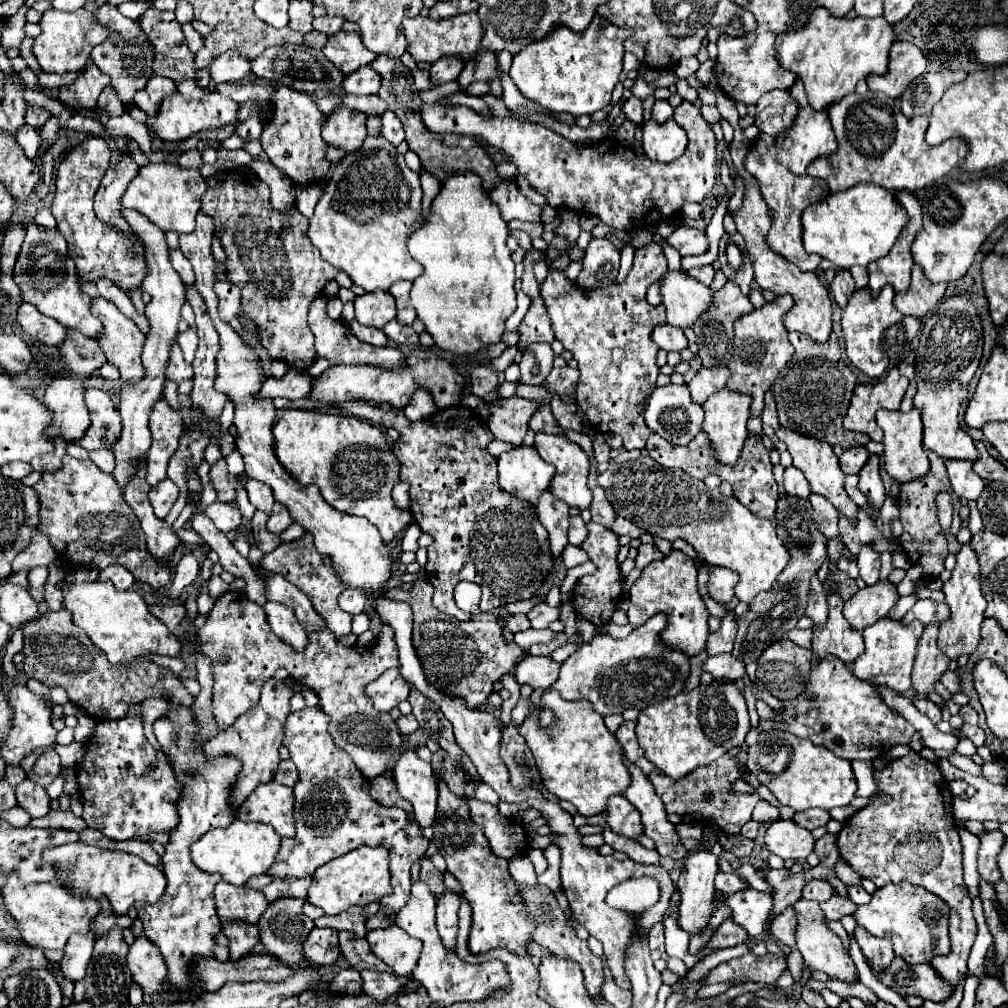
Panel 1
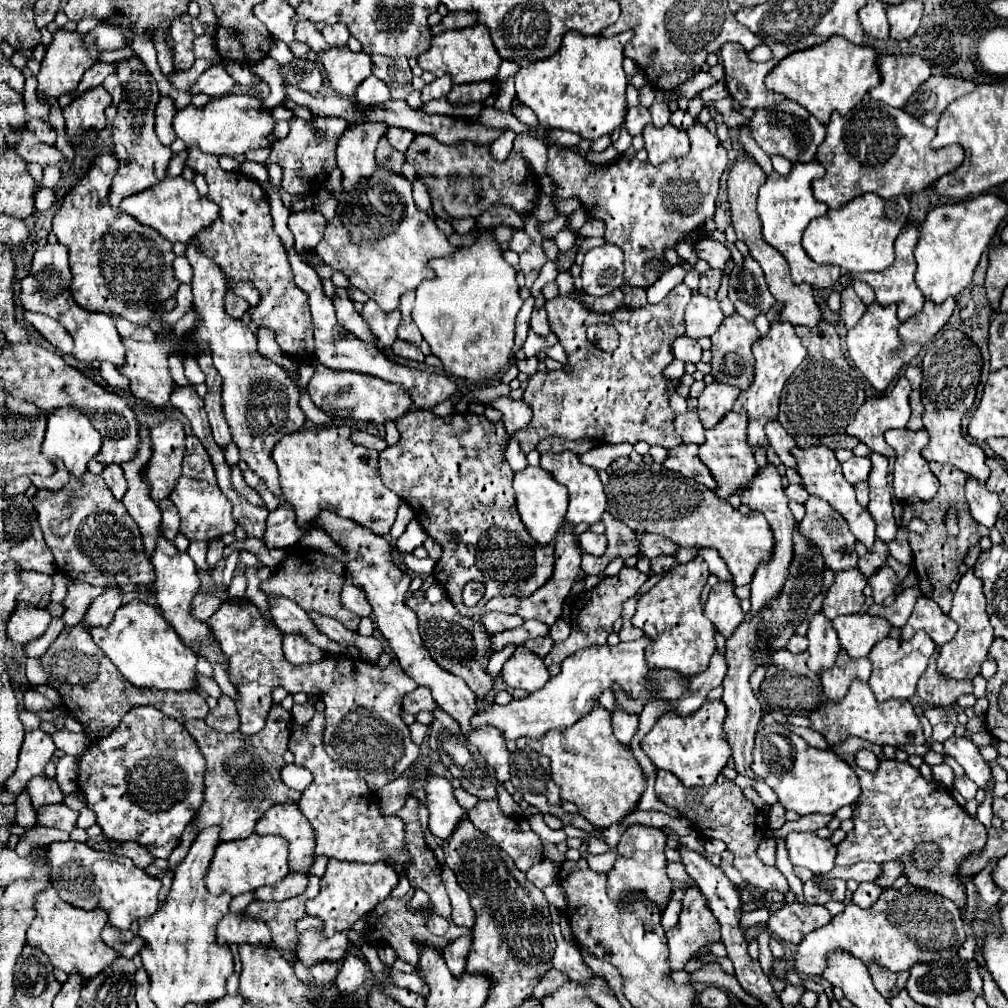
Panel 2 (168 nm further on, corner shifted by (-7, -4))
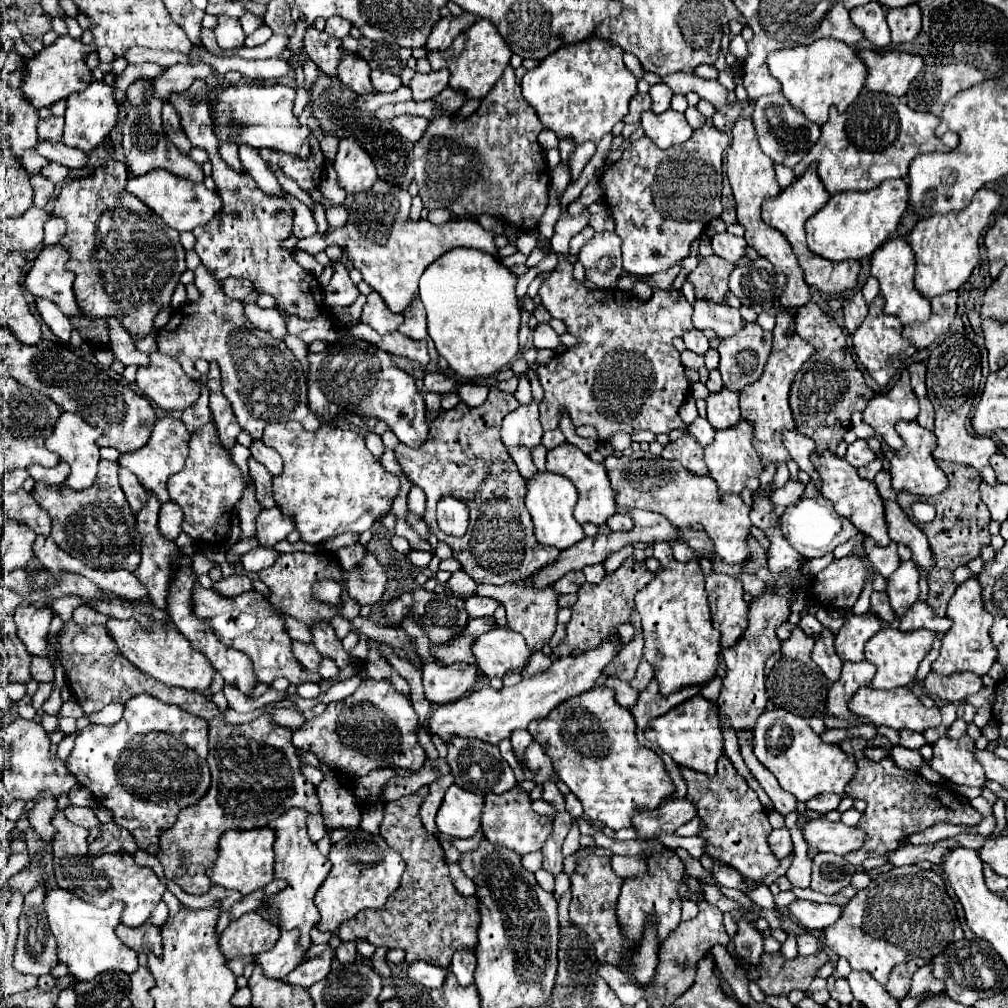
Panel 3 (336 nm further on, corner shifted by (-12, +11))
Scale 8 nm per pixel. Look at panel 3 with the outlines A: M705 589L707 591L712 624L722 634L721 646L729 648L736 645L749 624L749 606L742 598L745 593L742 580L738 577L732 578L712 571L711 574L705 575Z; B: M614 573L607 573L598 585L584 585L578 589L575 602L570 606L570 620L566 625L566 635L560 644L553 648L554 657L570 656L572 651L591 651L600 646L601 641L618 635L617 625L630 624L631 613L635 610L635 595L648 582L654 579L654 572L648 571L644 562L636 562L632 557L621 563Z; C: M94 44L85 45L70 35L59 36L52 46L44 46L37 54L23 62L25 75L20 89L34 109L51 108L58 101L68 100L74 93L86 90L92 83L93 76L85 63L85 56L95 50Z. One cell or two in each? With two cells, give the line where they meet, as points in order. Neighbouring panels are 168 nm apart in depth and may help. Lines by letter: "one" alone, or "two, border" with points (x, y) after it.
A: one
B: one
C: one

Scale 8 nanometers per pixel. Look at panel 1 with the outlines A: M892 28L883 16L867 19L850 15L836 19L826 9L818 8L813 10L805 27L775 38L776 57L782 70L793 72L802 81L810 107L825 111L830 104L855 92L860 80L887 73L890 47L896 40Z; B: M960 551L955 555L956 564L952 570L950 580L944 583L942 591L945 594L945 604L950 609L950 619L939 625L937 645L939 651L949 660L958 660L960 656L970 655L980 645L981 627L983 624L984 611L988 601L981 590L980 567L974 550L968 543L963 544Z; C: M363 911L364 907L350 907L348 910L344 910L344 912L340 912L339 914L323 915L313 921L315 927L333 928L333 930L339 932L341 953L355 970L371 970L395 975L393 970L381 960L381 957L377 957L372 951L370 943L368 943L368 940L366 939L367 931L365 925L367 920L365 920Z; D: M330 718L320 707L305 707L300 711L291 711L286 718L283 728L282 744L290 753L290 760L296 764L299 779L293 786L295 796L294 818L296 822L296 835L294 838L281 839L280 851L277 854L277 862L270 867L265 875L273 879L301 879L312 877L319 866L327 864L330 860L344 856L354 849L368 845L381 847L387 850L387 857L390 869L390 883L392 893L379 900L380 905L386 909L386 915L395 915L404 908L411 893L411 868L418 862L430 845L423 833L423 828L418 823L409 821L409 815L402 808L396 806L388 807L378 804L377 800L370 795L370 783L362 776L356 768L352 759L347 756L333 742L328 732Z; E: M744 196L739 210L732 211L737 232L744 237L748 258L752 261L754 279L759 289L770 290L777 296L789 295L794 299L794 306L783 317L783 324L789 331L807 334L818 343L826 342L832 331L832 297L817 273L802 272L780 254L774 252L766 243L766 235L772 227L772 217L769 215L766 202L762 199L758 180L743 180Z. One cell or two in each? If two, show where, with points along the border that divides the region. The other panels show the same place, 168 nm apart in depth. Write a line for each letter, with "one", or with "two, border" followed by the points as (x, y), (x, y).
A: one
B: one
C: two, border (339, 933), (345, 930), (356, 938), (363, 937), (365, 939)
D: one
E: one

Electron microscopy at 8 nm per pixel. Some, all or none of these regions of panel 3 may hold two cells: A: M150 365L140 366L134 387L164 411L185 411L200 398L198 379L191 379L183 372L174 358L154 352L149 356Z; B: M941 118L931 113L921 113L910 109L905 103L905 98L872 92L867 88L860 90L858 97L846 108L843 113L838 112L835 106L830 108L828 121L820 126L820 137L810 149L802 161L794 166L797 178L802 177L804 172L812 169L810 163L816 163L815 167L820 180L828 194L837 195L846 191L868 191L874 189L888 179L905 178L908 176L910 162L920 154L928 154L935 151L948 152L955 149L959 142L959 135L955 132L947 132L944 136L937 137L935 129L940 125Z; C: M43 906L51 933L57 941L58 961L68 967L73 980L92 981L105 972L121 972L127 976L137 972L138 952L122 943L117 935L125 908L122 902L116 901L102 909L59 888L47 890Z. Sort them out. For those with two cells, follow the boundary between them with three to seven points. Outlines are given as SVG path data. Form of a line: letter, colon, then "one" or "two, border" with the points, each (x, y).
A: one
B: one
C: one

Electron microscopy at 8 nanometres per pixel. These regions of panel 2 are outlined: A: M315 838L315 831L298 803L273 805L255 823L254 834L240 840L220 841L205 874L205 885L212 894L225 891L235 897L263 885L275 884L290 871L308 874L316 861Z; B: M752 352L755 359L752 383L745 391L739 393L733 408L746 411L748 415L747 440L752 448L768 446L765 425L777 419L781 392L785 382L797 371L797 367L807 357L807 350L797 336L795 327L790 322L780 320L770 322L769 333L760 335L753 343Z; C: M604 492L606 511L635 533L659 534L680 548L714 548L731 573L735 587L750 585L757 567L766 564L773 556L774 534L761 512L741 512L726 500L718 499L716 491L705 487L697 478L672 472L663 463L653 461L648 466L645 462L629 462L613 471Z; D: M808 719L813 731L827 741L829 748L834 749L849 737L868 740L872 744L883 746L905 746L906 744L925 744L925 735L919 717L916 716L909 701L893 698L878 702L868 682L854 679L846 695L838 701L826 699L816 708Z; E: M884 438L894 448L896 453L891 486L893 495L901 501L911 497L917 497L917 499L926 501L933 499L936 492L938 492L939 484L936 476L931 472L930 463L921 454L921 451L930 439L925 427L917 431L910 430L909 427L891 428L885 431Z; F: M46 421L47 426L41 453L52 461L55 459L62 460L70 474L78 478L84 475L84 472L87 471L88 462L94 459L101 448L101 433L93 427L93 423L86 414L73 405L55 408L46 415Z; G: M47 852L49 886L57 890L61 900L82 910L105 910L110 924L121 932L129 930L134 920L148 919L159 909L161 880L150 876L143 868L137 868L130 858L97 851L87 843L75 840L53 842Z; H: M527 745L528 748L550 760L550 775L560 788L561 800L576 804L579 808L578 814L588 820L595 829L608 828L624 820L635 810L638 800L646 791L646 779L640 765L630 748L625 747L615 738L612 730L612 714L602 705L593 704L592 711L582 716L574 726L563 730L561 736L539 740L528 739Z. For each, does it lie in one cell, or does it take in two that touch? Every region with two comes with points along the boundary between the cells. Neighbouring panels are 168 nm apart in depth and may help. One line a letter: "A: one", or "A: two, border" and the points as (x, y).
A: two, border (254, 833), (275, 834), (285, 840), (288, 868), (290, 870)
B: one
C: one
D: one
E: one
F: one
G: one
H: one

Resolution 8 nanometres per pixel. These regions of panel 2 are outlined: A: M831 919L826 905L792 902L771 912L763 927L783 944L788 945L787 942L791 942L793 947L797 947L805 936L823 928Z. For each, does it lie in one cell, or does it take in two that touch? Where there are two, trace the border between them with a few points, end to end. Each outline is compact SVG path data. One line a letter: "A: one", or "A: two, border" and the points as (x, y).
A: one

